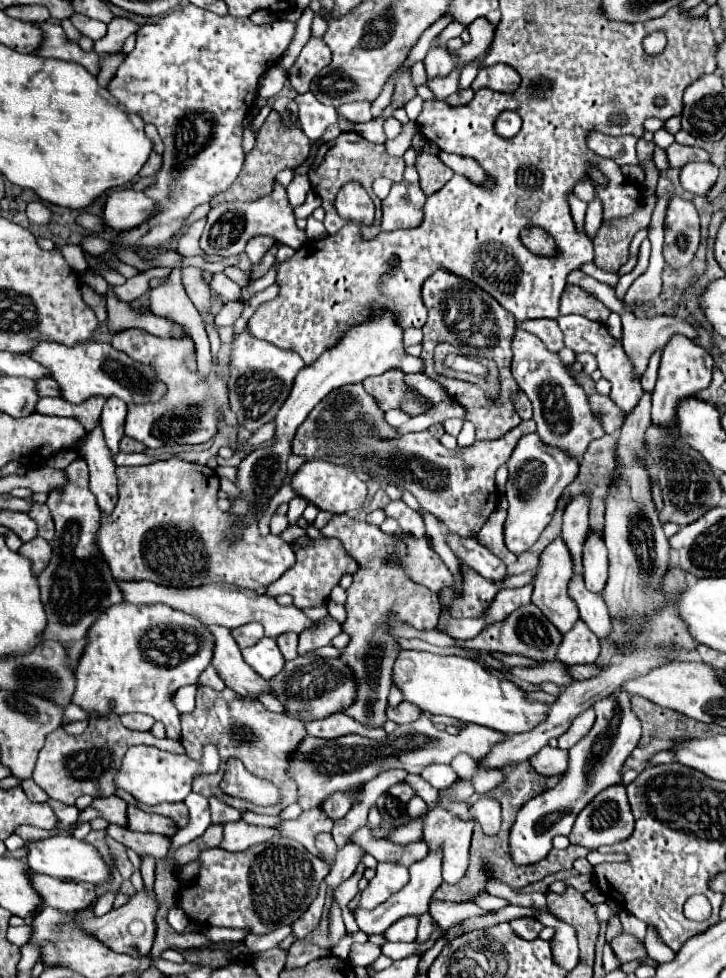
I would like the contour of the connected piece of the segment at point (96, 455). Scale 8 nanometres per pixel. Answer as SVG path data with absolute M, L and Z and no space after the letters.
M96 427L94 431L90 431L86 435L86 443L80 449L80 455L86 459L88 469L90 469L90 491L96 495L98 505L104 513L114 511L114 503L118 501L118 491L116 491L116 465L114 465L114 457L108 451L106 443L104 443L104 435L102 435L102 427Z

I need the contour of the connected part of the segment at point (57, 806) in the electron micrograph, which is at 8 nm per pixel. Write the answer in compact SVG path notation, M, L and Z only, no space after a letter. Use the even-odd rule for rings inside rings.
M52 799L48 801L48 805L56 813L56 818L60 821L63 831L68 831L77 822L80 811L76 807L70 807L70 805L64 805L64 803L56 803Z

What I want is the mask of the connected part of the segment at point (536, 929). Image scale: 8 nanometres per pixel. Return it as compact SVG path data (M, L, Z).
M528 917L526 919L514 919L514 921L510 921L510 925L518 937L528 939L528 941L538 939L540 931L544 929L544 925L538 919L528 919Z

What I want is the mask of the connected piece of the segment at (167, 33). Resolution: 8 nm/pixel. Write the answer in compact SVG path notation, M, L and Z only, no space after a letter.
M194 5L140 27L134 51L106 89L128 111L138 111L144 123L154 123L166 149L158 181L144 191L156 199L160 213L148 223L120 233L120 247L158 251L182 229L196 205L230 187L244 163L242 119L256 101L260 77L280 59L292 35L294 23L288 21L254 25L248 17L220 17Z

